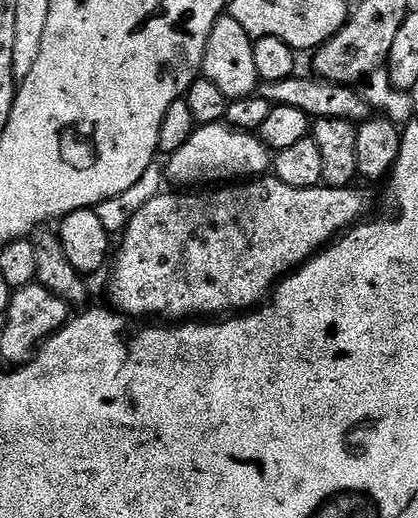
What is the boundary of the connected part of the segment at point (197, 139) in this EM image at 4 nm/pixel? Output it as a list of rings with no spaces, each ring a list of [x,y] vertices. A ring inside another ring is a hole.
[[[204,124],[173,157],[175,180],[179,186],[215,186],[220,182],[242,182],[270,173],[273,153],[258,135],[241,132],[238,128],[222,124]]]

